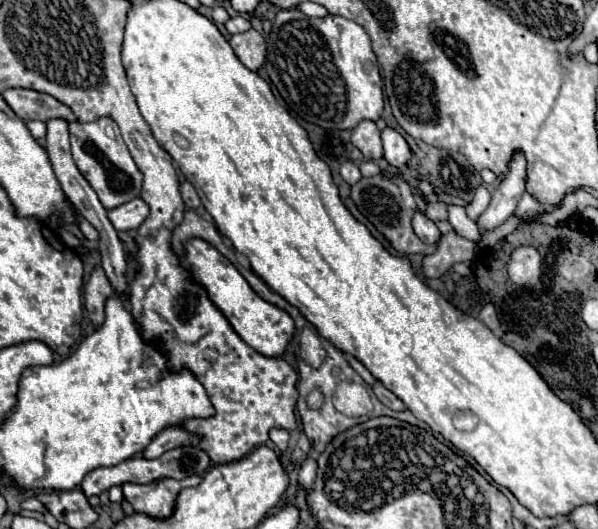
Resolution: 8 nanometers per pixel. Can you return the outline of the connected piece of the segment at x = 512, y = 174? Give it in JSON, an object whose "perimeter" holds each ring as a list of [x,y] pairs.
{"perimeter":[[[515,151],[509,161],[509,173],[505,173],[493,193],[493,199],[487,211],[477,219],[477,225],[483,229],[491,229],[501,225],[507,217],[513,215],[521,195],[527,185],[527,159],[523,151]]]}

